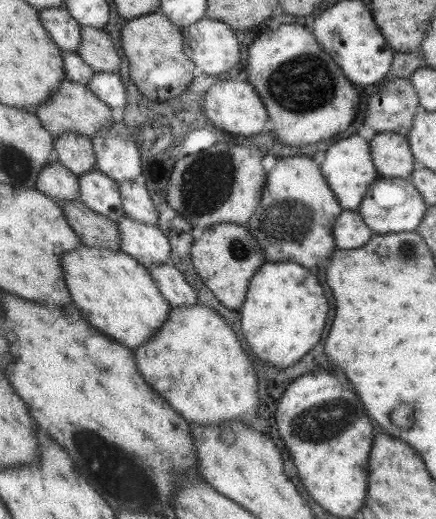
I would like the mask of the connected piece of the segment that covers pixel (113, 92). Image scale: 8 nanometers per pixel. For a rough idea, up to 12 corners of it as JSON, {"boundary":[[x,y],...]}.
{"boundary":[[94,72],[88,91],[111,110],[125,105],[118,74]]}

